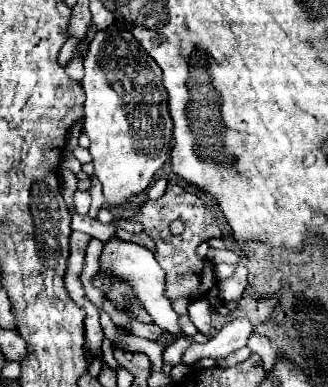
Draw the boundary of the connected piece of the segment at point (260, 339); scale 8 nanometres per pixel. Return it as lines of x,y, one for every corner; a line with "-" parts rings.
251,333
249,341
247,341
247,347
263,359
263,367
265,367
265,371
271,371
271,367
273,367
273,359
277,357
277,349
273,347
271,339
265,337
265,335
259,335
259,333

